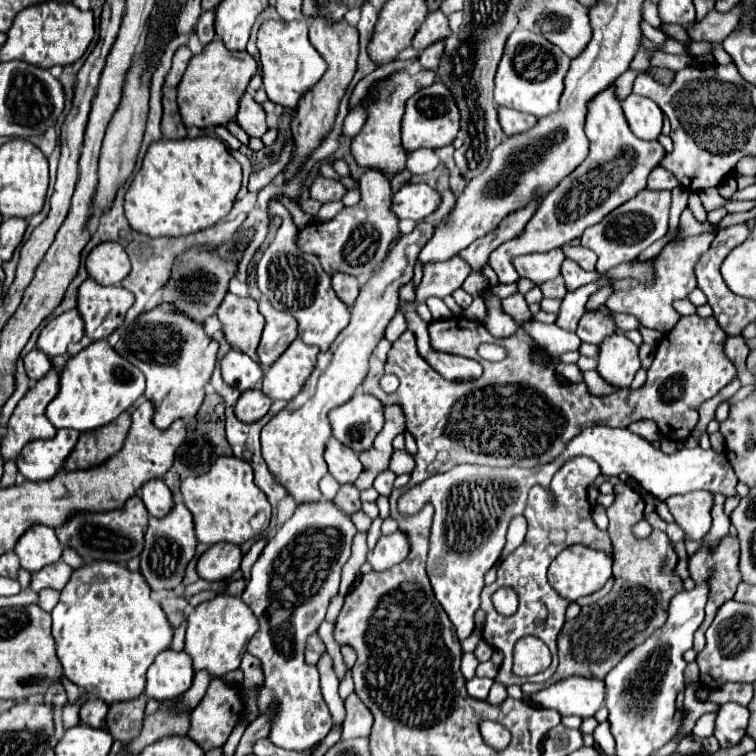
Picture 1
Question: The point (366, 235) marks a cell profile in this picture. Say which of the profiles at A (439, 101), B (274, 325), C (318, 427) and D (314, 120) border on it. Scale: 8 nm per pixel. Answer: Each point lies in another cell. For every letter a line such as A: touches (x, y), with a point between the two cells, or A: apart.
A: apart
B: apart
C: touches (382, 262)
D: apart

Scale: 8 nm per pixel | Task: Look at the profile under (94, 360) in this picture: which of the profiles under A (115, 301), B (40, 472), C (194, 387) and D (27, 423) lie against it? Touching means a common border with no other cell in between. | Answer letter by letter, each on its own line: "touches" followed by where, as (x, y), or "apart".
A: touches (100, 339)
B: touches (69, 428)
C: touches (133, 364)
D: touches (50, 402)

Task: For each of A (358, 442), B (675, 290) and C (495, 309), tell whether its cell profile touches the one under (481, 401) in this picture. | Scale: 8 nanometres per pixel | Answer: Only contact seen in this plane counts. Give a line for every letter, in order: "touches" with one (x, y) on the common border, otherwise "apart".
A: touches (372, 395)
B: touches (673, 327)
C: touches (494, 336)

